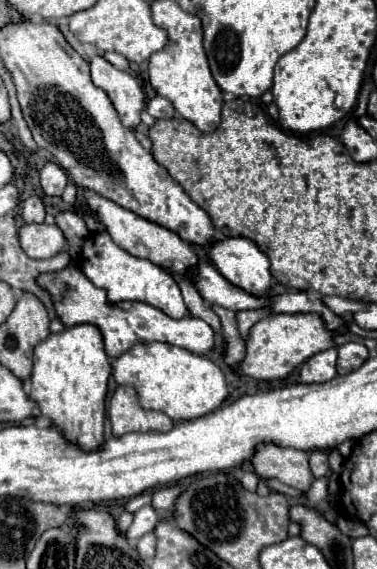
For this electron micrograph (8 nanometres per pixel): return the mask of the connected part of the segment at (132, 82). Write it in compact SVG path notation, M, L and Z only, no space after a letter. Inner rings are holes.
M104 57L90 59L92 81L98 87L104 87L110 101L114 103L122 123L128 129L134 129L142 123L140 115L146 107L146 95L140 83L126 71L118 71Z

